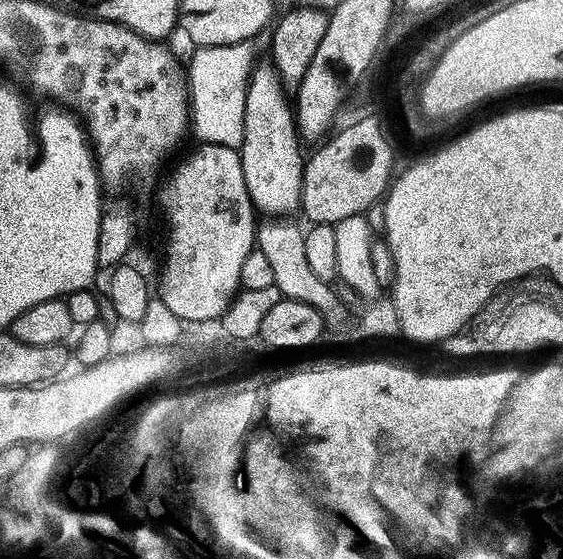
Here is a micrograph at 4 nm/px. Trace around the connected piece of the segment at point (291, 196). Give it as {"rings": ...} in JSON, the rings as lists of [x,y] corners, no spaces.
{"rings":[[[259,64],[250,74],[250,86],[246,89],[246,102],[244,103],[244,139],[240,146],[242,155],[242,171],[244,183],[248,189],[250,202],[255,210],[262,215],[290,215],[293,209],[297,210],[302,203],[302,171],[304,168],[303,146],[300,144],[296,113],[286,102],[287,90],[282,87],[282,80],[273,64]]]}

